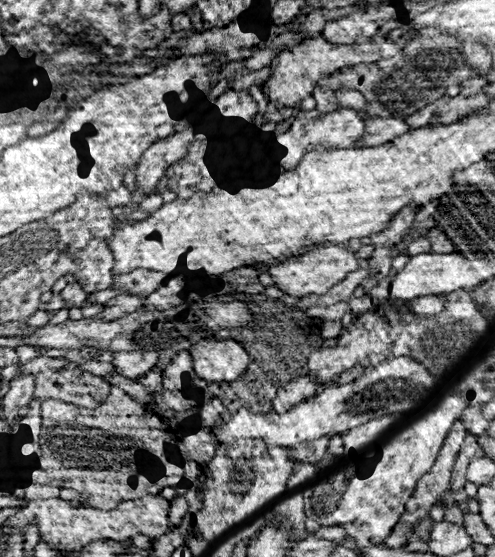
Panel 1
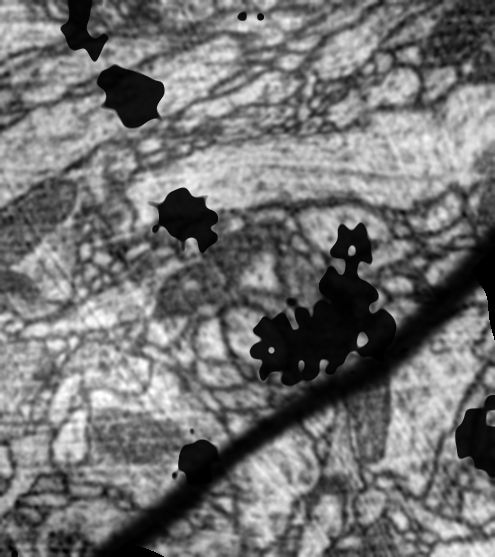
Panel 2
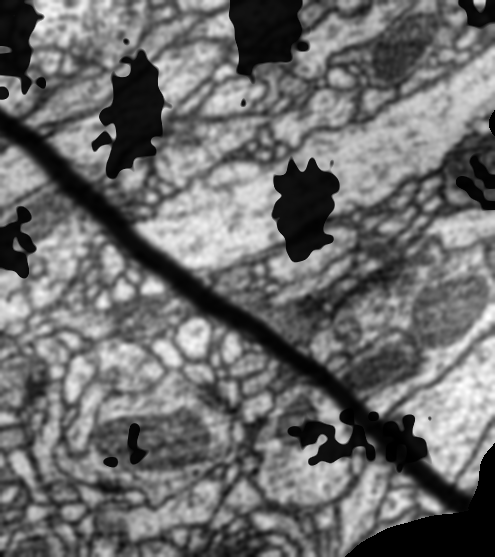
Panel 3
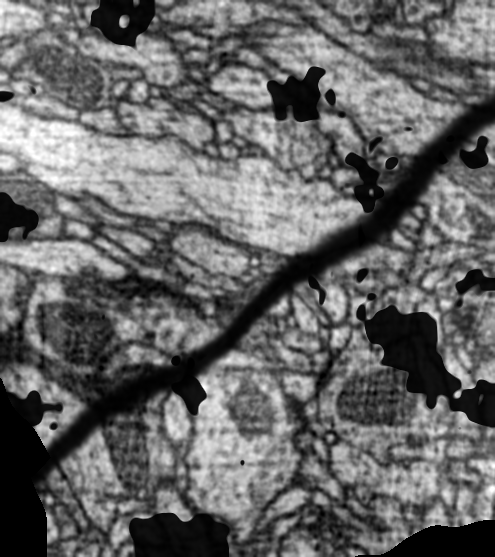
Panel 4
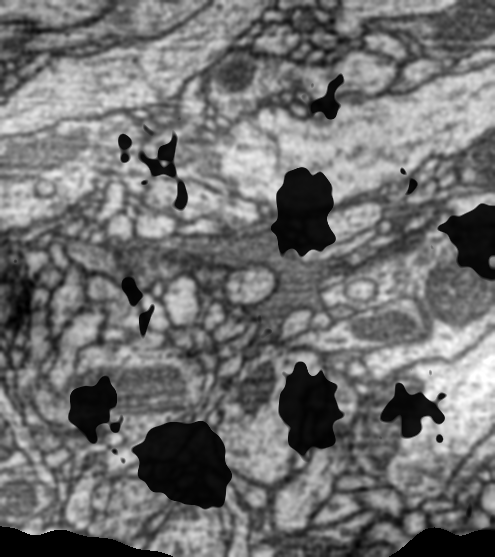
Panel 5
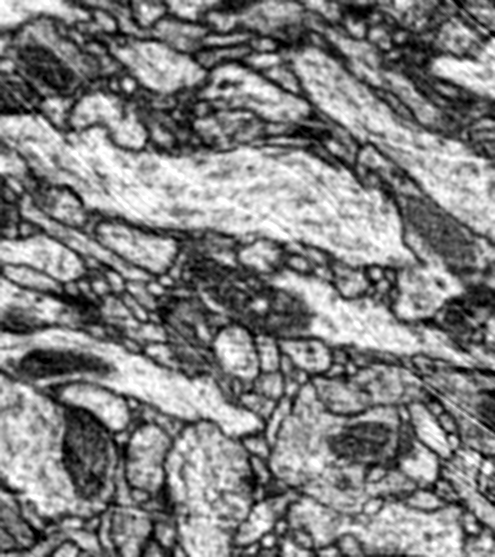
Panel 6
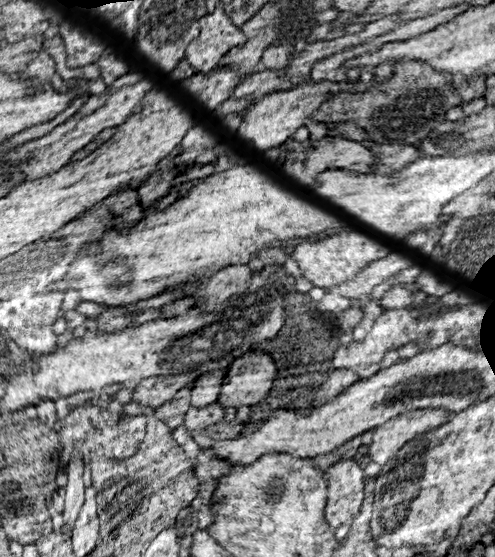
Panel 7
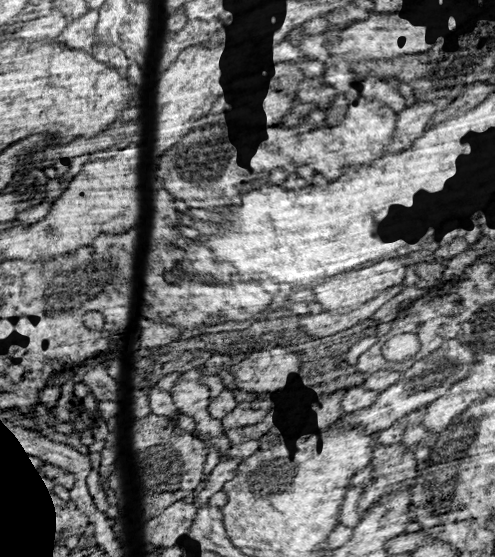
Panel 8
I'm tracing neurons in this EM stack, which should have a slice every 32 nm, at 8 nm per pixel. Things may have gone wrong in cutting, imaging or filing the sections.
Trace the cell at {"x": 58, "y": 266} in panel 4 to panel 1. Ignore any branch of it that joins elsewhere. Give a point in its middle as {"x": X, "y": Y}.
{"x": 428, "y": 274}

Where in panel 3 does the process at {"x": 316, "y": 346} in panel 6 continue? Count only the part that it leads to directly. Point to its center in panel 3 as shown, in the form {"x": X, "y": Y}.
{"x": 195, "y": 335}

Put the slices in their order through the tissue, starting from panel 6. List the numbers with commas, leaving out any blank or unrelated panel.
6, 7, 2, 1, 4, 3, 5, 8

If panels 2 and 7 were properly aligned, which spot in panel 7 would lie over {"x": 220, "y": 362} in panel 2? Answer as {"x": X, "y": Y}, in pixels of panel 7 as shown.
{"x": 210, "y": 407}

